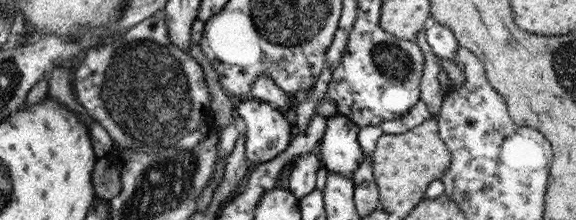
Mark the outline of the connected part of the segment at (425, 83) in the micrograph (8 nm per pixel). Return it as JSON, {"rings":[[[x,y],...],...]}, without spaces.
{"rings":[[[423,27],[415,37],[415,42],[418,44],[424,56],[424,71],[422,71],[419,88],[421,91],[421,98],[428,106],[430,117],[436,117],[440,113],[443,97],[446,92],[442,90],[440,82],[438,82],[437,77],[441,68],[432,47],[430,47],[426,41],[426,30],[427,27]]]}

